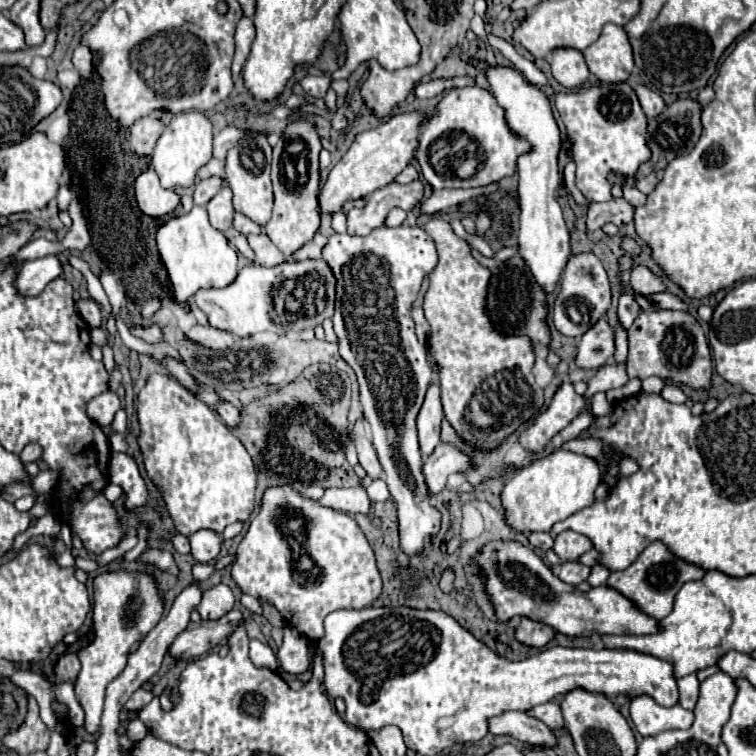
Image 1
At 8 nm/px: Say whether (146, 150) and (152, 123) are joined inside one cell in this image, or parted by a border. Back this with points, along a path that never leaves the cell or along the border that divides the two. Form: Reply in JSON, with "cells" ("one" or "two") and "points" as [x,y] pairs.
{"cells":"one","points":[[152,137]]}

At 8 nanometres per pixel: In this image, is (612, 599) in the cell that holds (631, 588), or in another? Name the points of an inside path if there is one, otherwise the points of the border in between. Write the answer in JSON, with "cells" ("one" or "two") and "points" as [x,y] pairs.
{"cells":"two","points":[[605,584],[615,588],[626,598],[633,600],[634,604],[637,604],[642,612],[660,620]]}

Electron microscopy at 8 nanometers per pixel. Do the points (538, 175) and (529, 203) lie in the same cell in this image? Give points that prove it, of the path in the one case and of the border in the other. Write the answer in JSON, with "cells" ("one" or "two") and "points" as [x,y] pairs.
{"cells":"one","points":[[532,189]]}

